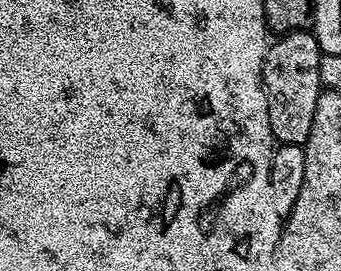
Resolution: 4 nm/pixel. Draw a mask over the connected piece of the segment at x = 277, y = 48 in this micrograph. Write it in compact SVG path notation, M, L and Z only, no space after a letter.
M309 29L291 30L289 34L275 37L266 47L262 65L262 87L266 93L270 127L281 145L305 147L312 132L316 100L324 89L320 76L322 56Z

